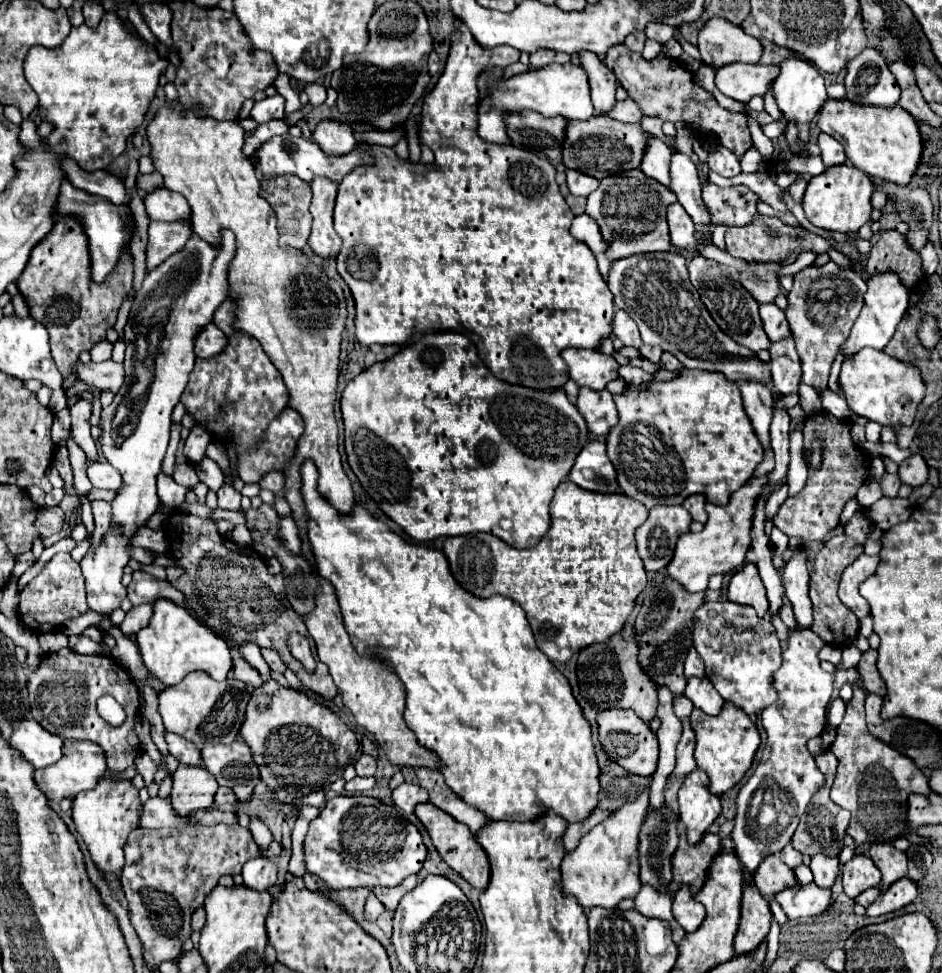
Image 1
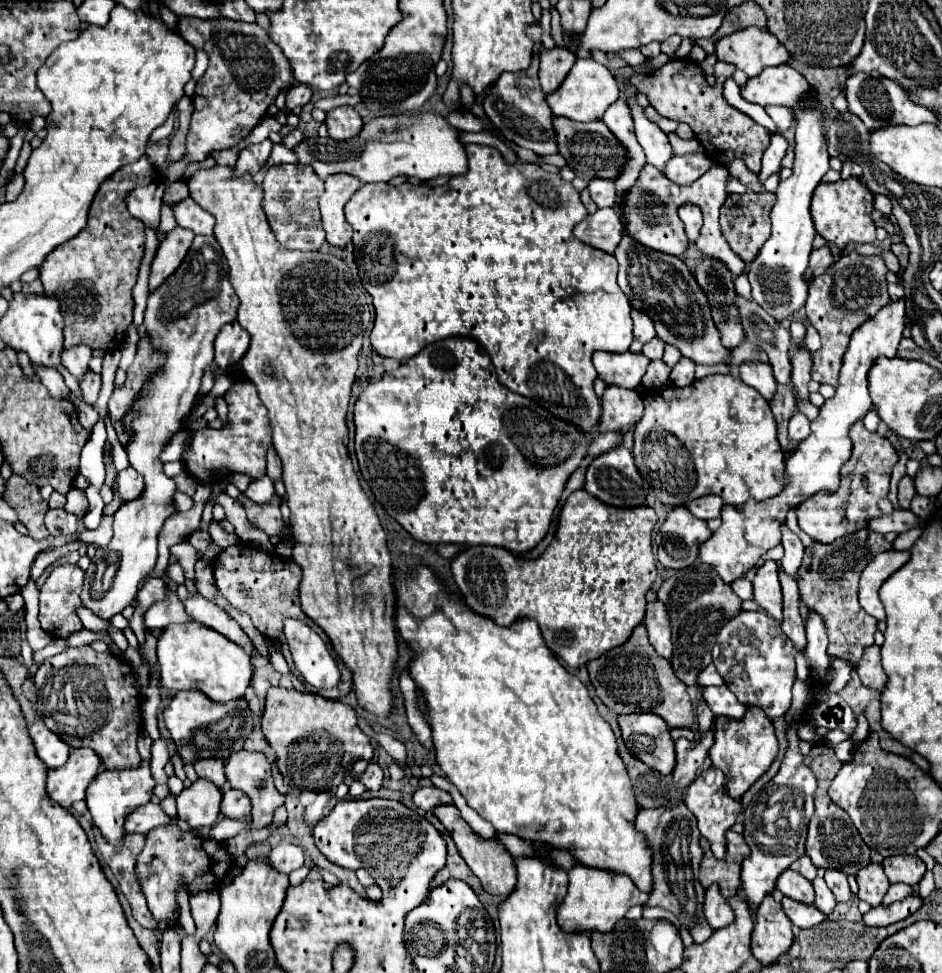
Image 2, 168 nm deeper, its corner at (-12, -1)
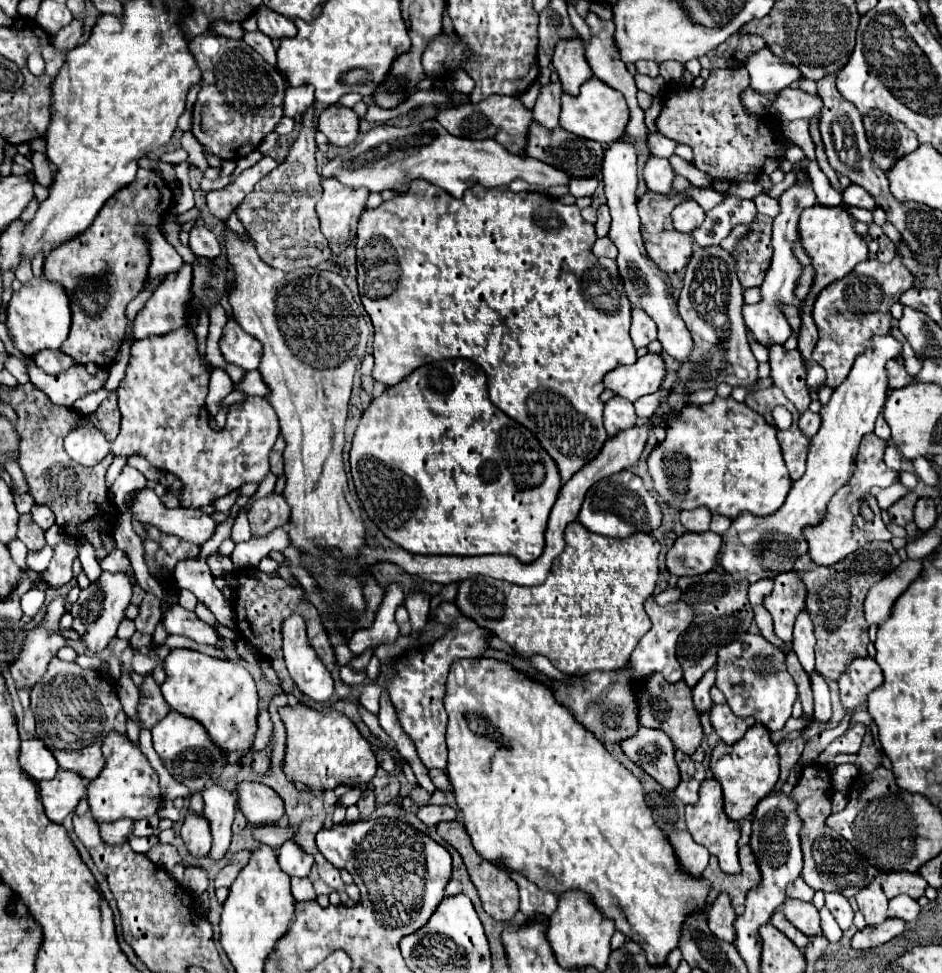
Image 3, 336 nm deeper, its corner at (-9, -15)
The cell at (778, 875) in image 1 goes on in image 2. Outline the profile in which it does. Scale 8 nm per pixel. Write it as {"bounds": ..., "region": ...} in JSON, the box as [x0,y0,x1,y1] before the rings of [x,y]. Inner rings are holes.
{"bounds":[777,869,815,903],"region":[[[785,869],[779,875],[777,891],[781,891],[785,897],[801,901],[801,903],[813,903],[813,899],[815,899],[813,885],[805,877],[799,877],[799,873],[795,873],[793,869]]]}

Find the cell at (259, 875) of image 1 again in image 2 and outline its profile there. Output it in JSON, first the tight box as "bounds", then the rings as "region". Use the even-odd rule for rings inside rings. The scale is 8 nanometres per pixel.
{"bounds":[267,841,305,875],"region":[[[283,841],[277,847],[273,847],[273,851],[267,857],[267,863],[275,871],[289,875],[291,871],[303,867],[303,859],[305,859],[305,855],[303,855],[303,849],[301,847],[293,845],[289,841]]]}

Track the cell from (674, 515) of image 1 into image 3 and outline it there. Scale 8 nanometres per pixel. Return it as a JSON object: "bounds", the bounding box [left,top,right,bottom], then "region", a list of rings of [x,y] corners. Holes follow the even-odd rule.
{"bounds":[666,531,722,575],"region":[[[686,531],[676,539],[666,555],[670,573],[674,575],[702,575],[718,567],[718,555],[722,547],[722,537],[714,531],[690,533]]]}

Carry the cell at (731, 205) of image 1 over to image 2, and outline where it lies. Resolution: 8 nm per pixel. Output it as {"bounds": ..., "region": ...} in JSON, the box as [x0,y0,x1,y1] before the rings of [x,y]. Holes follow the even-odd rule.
{"bounds":[721,193,775,261],"region":[[[743,193],[743,195],[727,195],[727,201],[723,203],[721,209],[721,233],[725,235],[729,247],[743,259],[743,261],[753,261],[761,245],[767,241],[771,235],[771,205],[775,205],[775,195],[773,193]]]}

